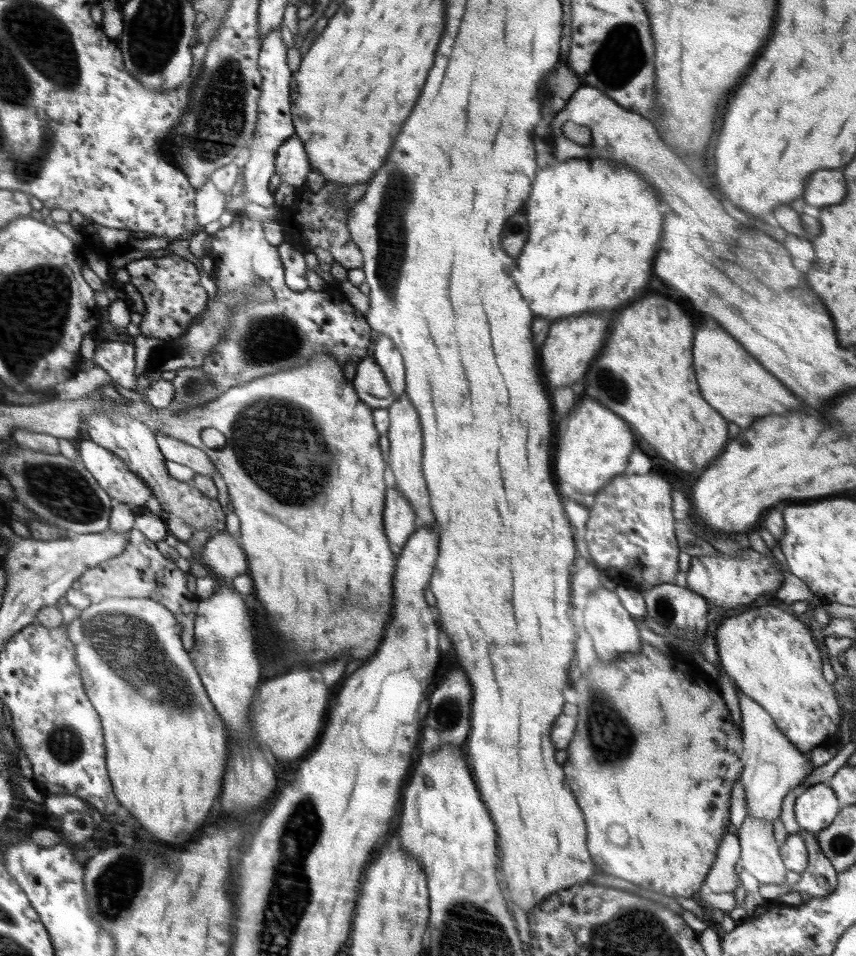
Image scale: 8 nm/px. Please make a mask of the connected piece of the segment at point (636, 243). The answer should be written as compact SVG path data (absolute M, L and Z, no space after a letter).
M603 158L591 159L591 162L570 160L570 162L562 162L554 168L538 170L538 174L536 174L536 180L532 184L532 192L528 196L528 226L530 226L528 244L524 246L522 254L516 258L518 268L514 272L514 280L518 280L518 290L522 292L522 304L526 304L526 308L530 308L530 312L534 312L534 318L540 316L548 322L556 322L558 318L564 318L568 314L574 316L574 314L582 314L582 312L602 312L606 308L616 308L616 306L624 304L626 300L630 300L634 296L634 292L638 292L648 282L648 272L652 270L650 256L654 256L654 250L660 242L662 220L664 220L662 214L654 208L654 202L658 200L656 190L650 188L648 184L644 184L638 173L635 170L630 170L627 164L620 166L617 162L612 162L614 164L612 166L610 162L610 160L604 160Z

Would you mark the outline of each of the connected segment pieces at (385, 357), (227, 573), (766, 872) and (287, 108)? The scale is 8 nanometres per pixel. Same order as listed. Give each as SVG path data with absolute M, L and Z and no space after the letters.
M378 336L378 341L374 345L373 360L384 373L392 394L398 399L405 392L405 368L402 356L390 340L390 336Z
M222 530L200 550L199 561L213 575L224 576L232 580L240 574L248 573L248 558L241 545L228 533Z
M746 818L738 829L741 853L739 870L751 873L762 884L782 885L787 868L774 839L773 826L754 818Z
M275 28L271 30L261 41L261 49L259 57L257 58L258 70L262 75L262 84L260 89L260 96L258 97L258 122L256 122L256 130L254 130L254 138L249 145L249 160L244 166L244 172L241 174L241 178L244 180L244 189L237 197L229 197L226 202L225 210L235 214L241 213L246 204L258 204L266 208L275 206L275 196L271 192L271 185L275 181L275 158L277 150L288 140L293 134L295 134L295 128L293 118L291 115L292 101L290 100L290 79L292 78L292 71L286 64L286 44L282 41L280 35L281 28Z

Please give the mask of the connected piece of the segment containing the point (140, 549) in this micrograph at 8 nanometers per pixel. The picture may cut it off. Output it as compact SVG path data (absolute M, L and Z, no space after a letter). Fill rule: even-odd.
M133 528L125 533L129 538L125 551L121 555L100 563L91 570L80 575L77 580L80 582L80 590L88 596L92 603L98 604L110 598L138 597L149 598L160 601L166 608L176 615L184 630L182 639L185 648L192 651L196 644L194 626L197 618L198 604L200 598L196 593L188 592L186 588L186 574L177 567L174 561L168 562L139 530ZM162 582L162 586L158 586Z

